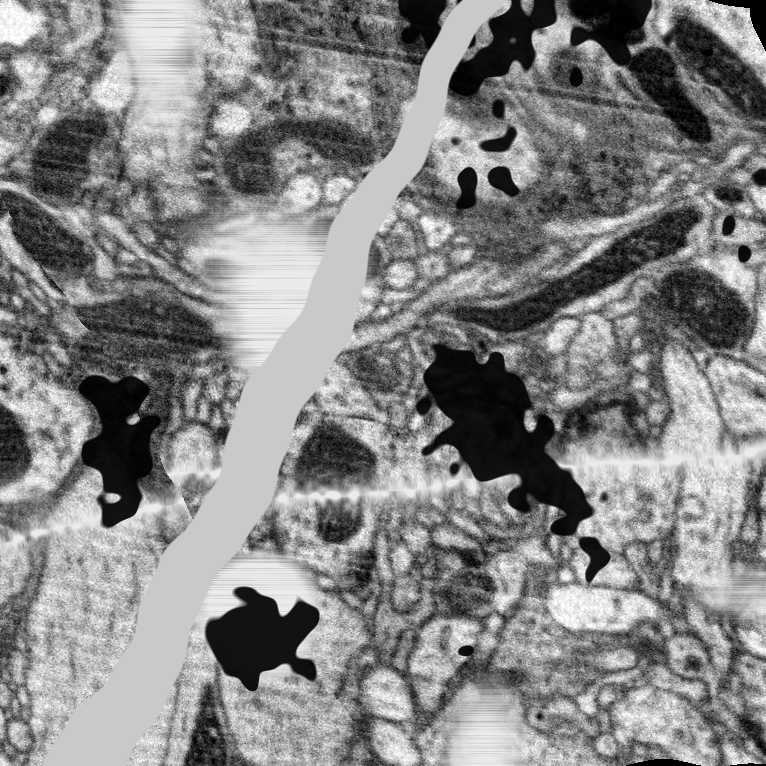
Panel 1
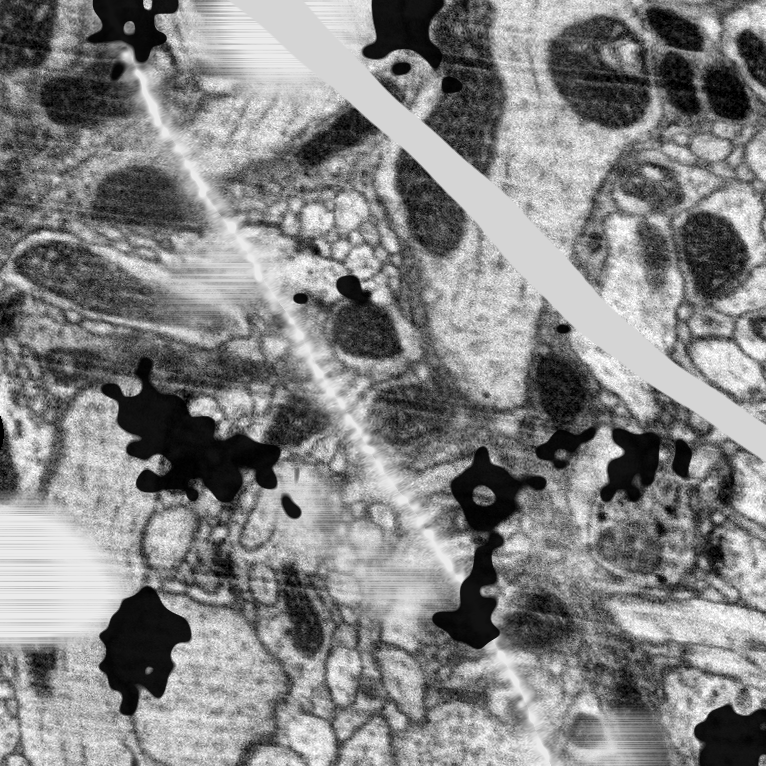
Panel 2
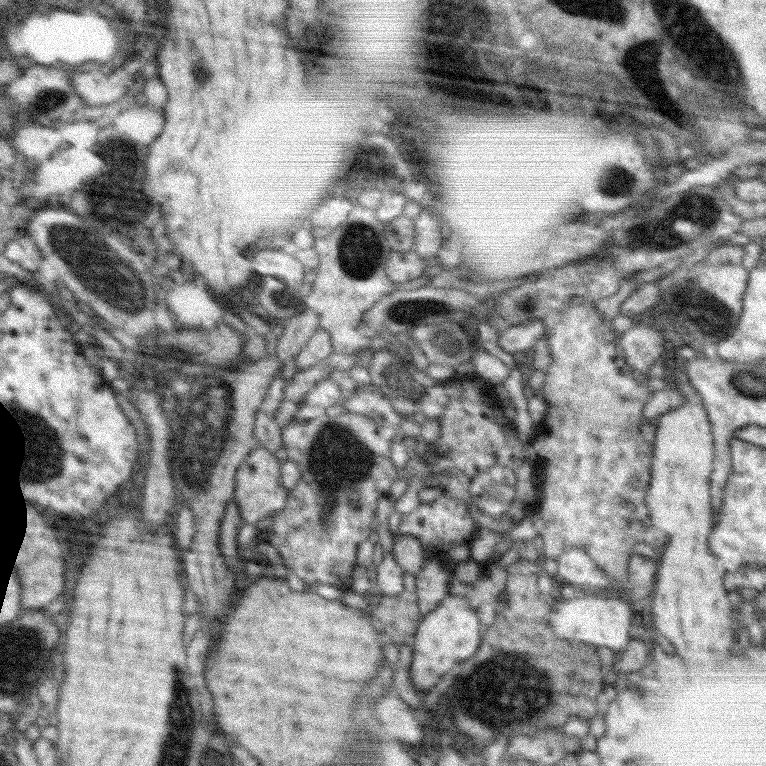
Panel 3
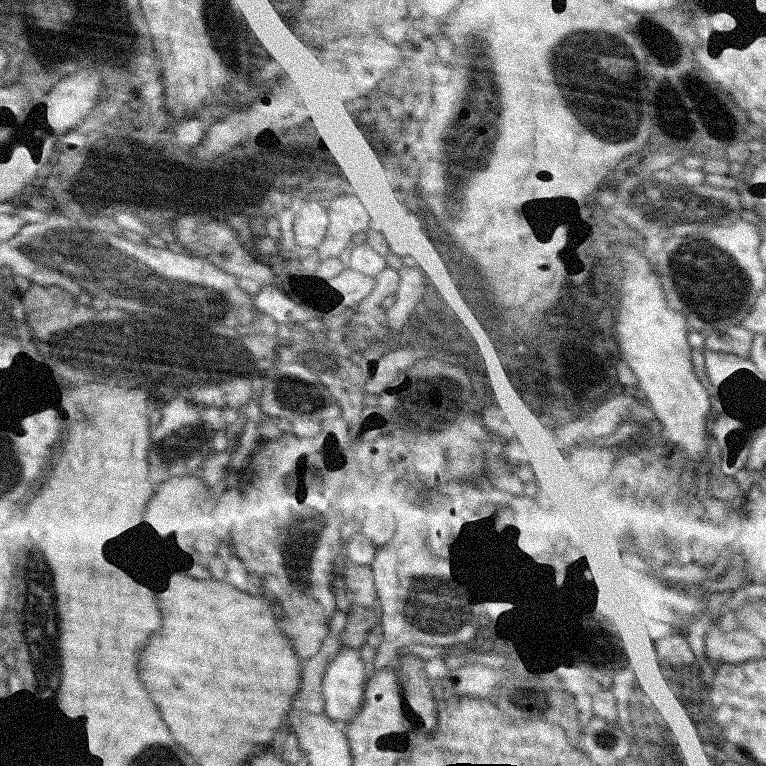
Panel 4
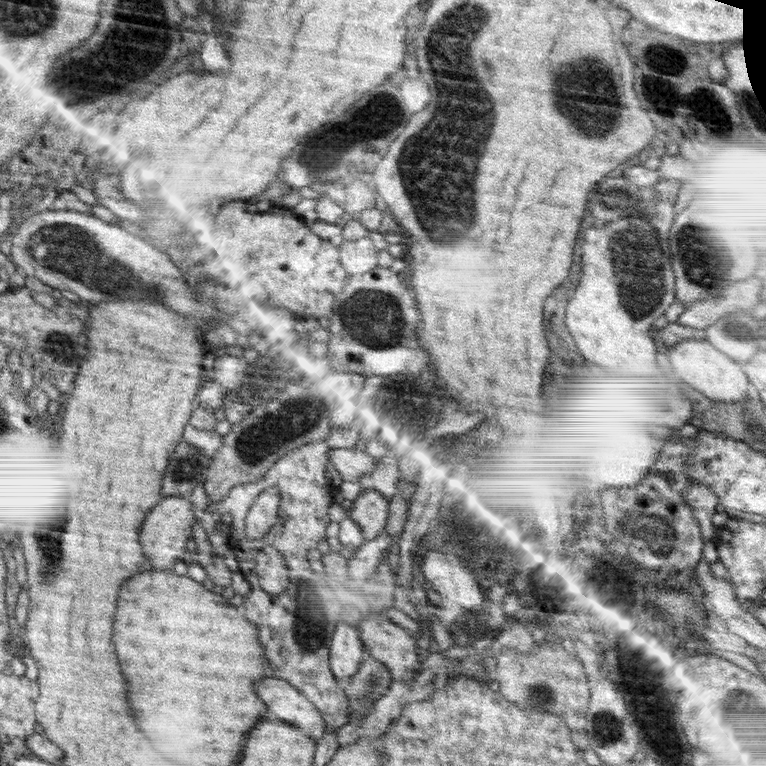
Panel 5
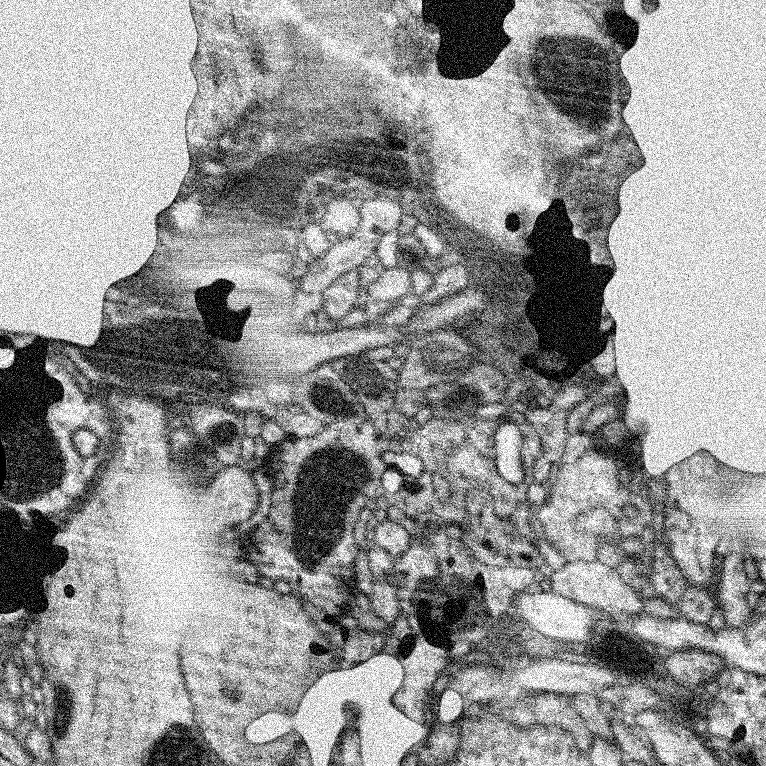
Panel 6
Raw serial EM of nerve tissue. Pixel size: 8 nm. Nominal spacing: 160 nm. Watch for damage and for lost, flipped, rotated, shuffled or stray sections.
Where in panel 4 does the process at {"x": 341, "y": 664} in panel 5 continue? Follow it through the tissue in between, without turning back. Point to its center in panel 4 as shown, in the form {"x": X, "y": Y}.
{"x": 345, "y": 678}

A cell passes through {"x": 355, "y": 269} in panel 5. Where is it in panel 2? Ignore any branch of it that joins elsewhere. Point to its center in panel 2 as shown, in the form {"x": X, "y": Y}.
{"x": 362, "y": 263}

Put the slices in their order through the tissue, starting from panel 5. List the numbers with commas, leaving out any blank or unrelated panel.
5, 2, 4, 6, 1, 3

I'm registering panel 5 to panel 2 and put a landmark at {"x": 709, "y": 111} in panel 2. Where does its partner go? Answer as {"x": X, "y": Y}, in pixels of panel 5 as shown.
{"x": 689, "y": 135}

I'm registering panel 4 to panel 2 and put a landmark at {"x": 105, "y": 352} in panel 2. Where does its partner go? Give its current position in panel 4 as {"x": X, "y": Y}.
{"x": 94, "y": 334}

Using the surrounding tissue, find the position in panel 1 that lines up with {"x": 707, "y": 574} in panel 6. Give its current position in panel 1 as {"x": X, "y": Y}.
{"x": 720, "y": 562}

